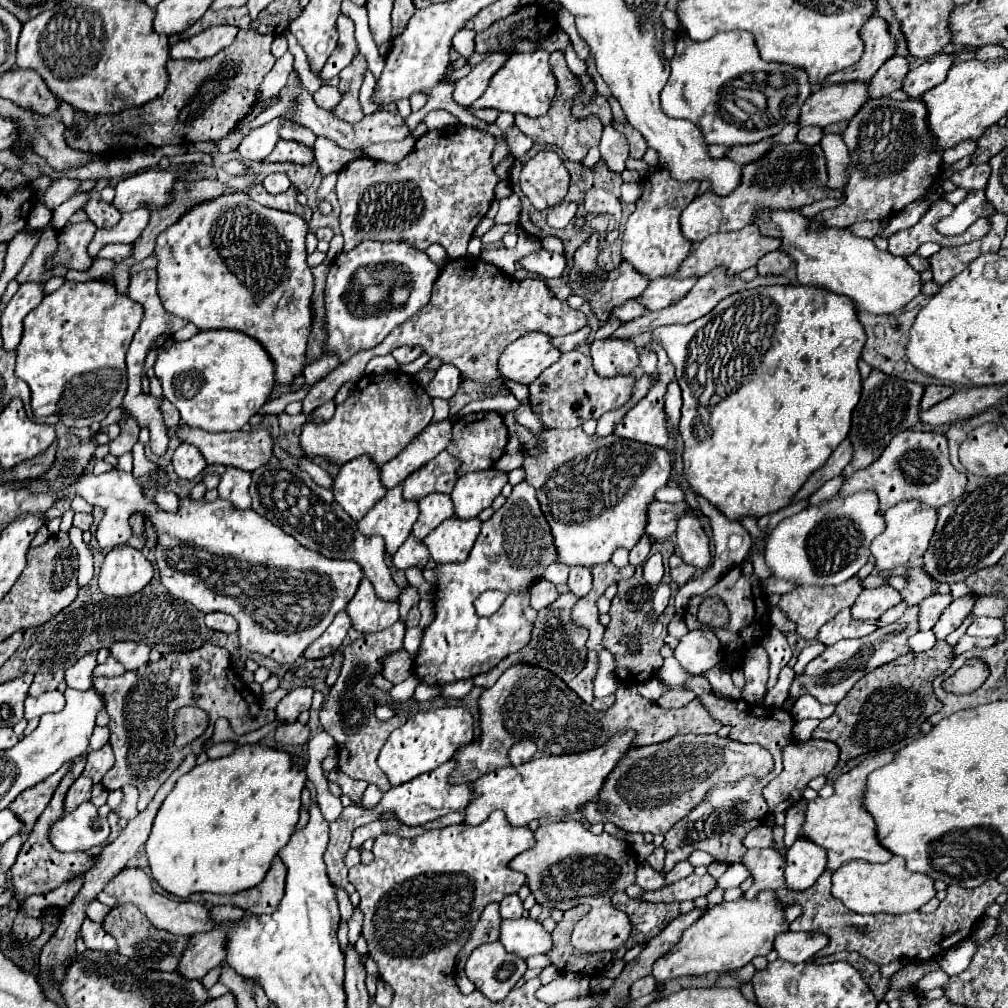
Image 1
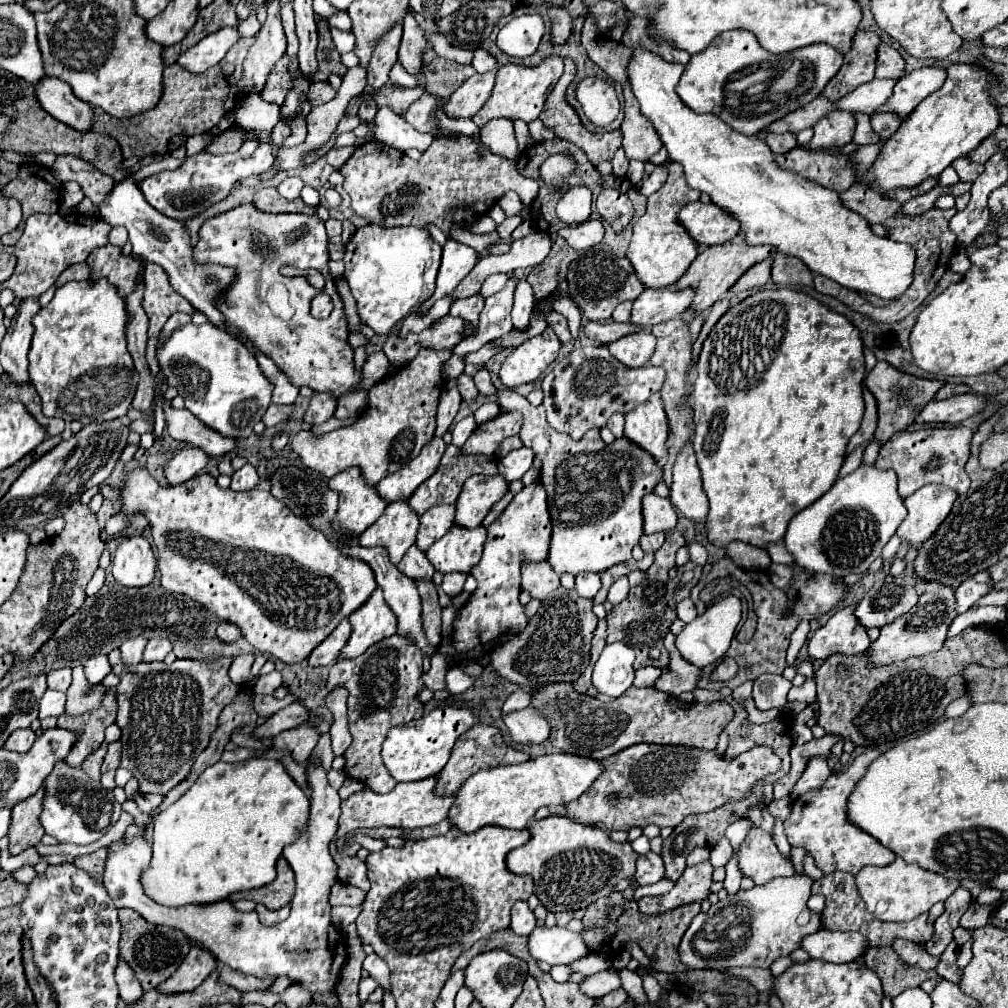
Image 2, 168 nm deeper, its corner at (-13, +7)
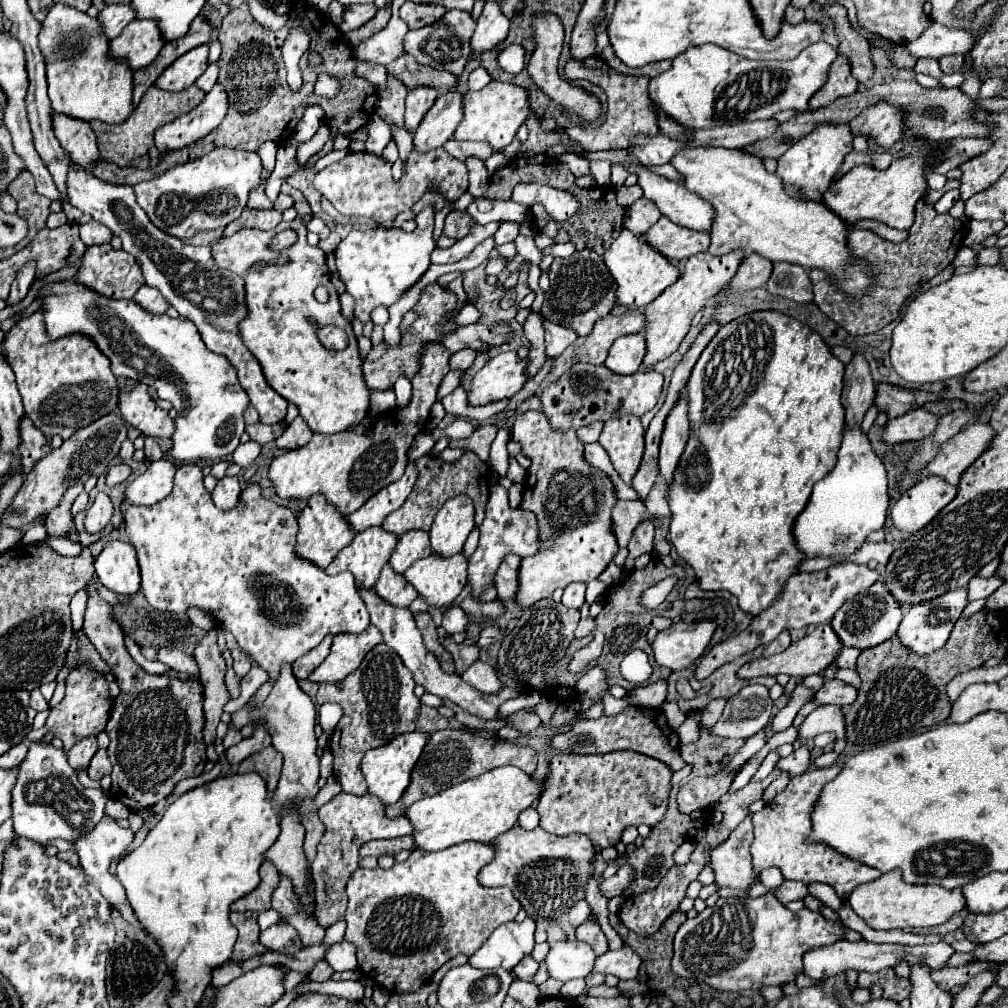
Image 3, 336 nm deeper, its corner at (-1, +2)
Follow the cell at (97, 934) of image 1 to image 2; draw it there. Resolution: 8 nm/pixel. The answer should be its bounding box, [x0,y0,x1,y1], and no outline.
[115,955,143,1003]

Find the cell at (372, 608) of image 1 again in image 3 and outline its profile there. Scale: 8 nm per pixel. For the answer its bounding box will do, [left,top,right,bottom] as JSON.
[307,626,381,684]

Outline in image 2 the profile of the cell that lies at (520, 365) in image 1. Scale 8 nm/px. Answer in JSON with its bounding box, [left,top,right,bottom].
[499,327,559,389]

